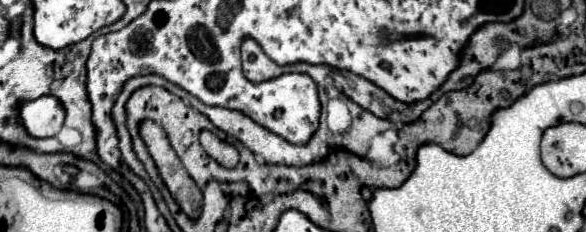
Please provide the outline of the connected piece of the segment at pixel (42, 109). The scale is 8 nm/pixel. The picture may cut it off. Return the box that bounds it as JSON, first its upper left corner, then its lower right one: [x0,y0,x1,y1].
[18,97,64,137]

